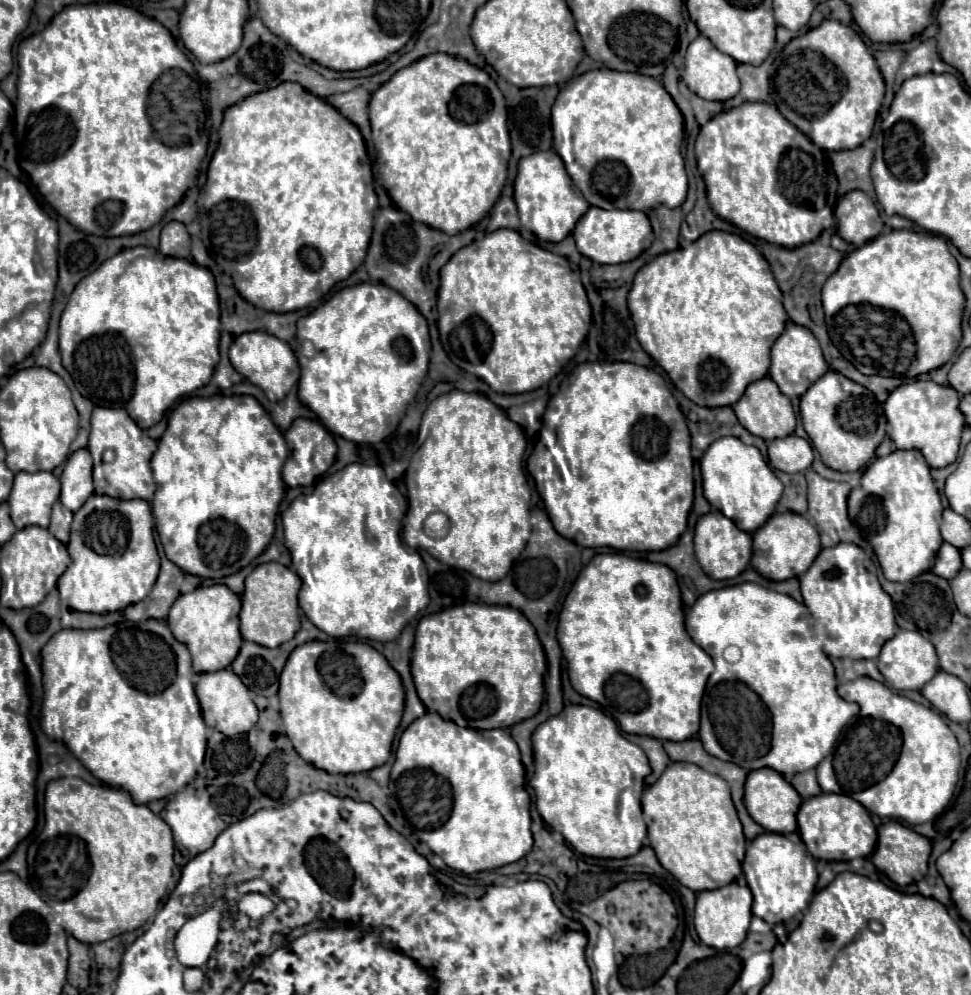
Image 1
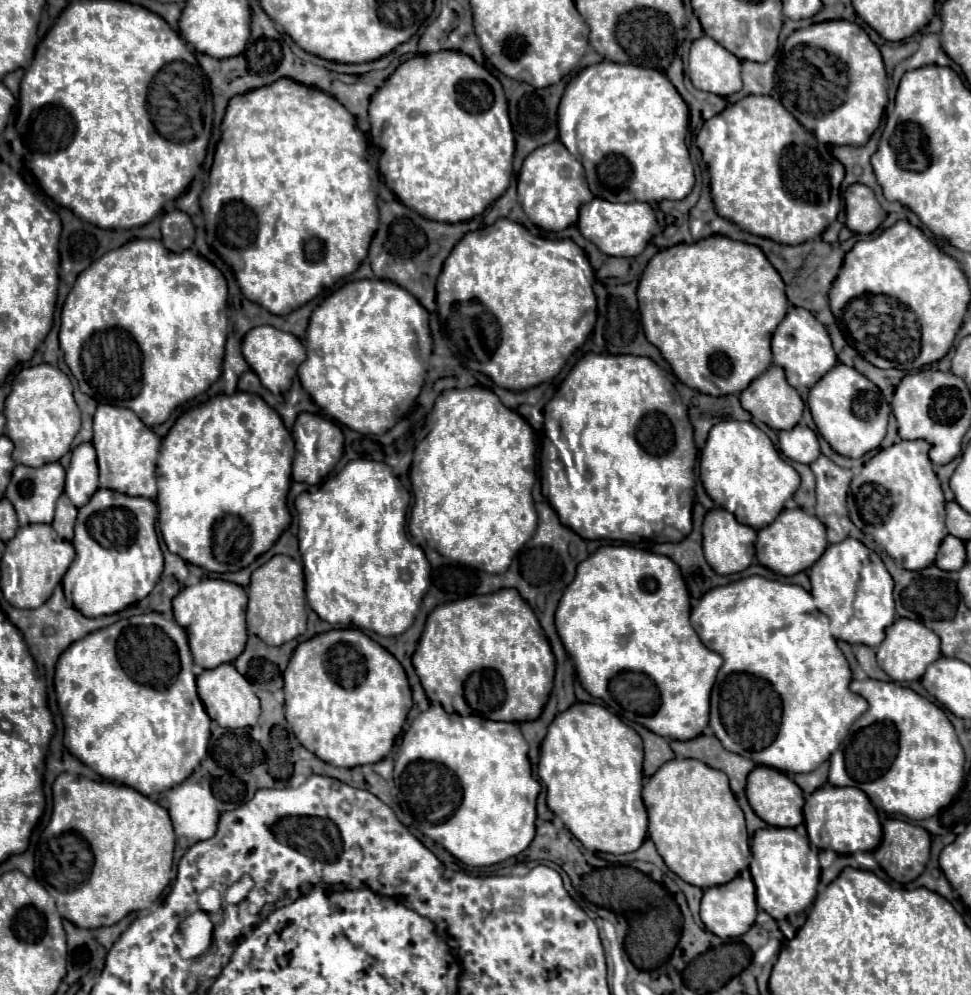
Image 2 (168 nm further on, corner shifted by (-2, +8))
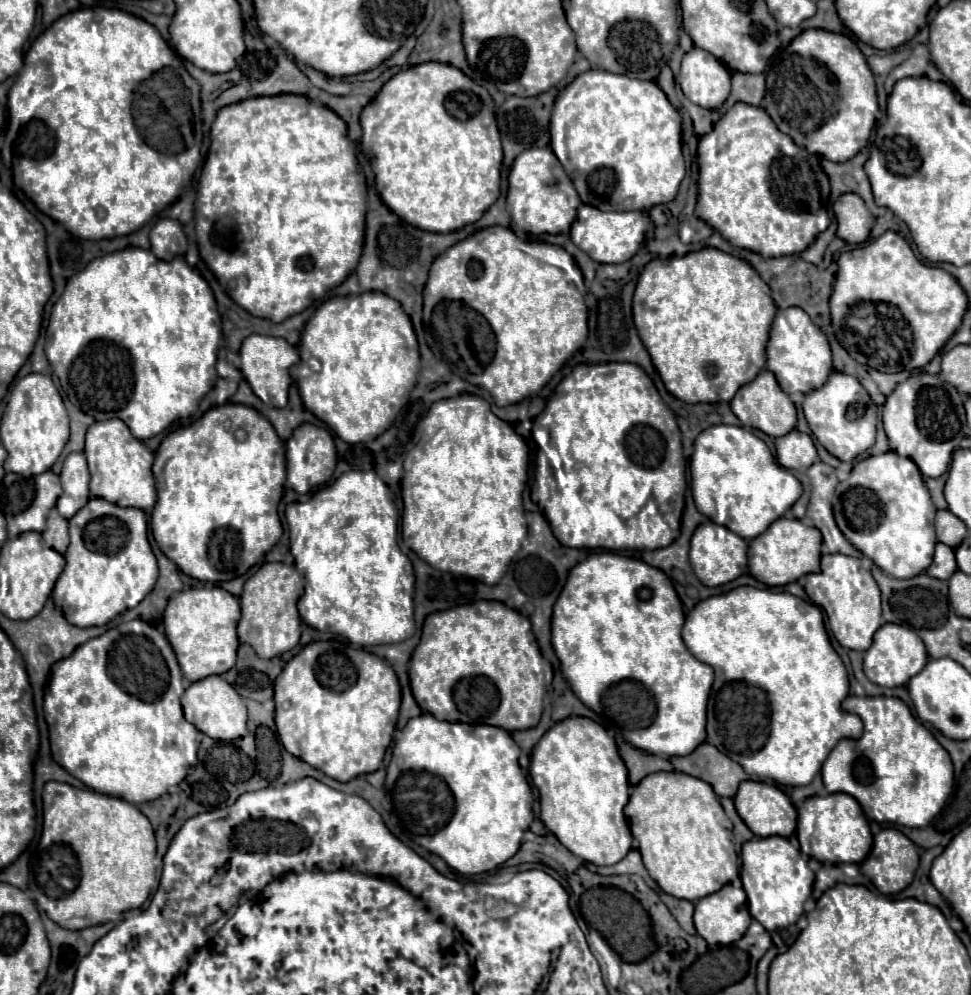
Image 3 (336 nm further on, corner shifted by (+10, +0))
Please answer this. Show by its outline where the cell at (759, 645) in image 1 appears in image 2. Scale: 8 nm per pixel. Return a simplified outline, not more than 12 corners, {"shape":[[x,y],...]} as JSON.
{"shape":[[712,588],[710,728],[812,772],[868,702],[810,592]]}

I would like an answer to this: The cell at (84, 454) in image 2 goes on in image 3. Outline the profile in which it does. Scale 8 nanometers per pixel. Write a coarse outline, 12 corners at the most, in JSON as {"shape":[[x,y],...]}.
{"shape":[[82,452],[66,456],[62,496],[56,502],[72,518],[88,502],[90,472]]}

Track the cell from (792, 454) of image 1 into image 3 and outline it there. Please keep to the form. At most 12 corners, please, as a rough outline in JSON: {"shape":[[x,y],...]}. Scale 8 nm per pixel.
{"shape":[[798,430],[776,438],[780,466],[806,470],[818,462],[812,438]]}

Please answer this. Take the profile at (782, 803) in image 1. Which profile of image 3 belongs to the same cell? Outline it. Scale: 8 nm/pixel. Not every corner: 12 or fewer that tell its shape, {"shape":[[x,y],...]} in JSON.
{"shape":[[746,780],[736,810],[756,836],[796,830],[796,810],[774,784]]}

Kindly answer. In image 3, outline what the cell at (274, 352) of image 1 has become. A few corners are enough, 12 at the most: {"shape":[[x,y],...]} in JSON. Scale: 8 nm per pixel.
{"shape":[[250,334],[240,370],[254,394],[284,408],[298,350]]}

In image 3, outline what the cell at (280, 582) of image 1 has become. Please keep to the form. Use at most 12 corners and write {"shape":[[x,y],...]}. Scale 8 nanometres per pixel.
{"shape":[[262,564],[244,582],[238,640],[260,658],[300,640],[294,566]]}

